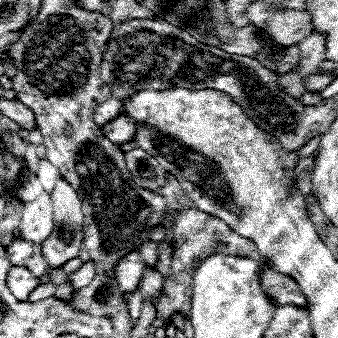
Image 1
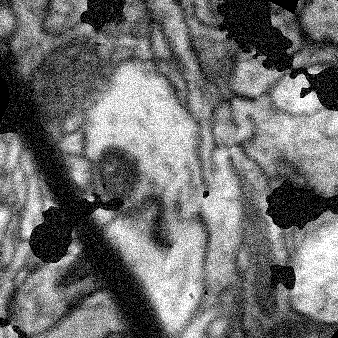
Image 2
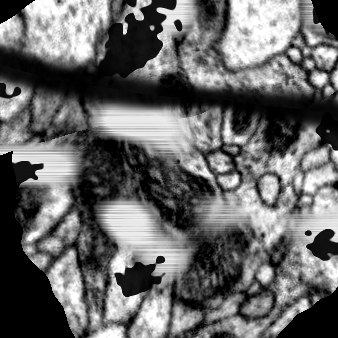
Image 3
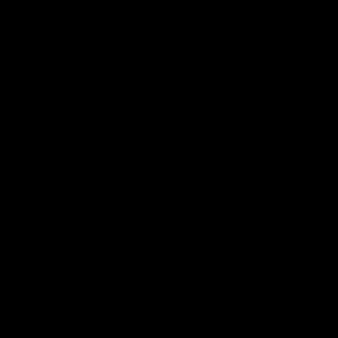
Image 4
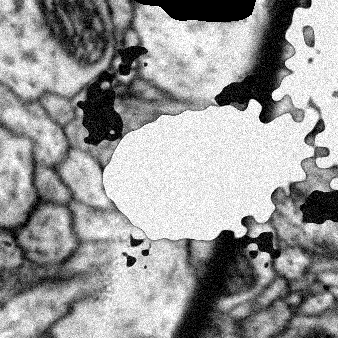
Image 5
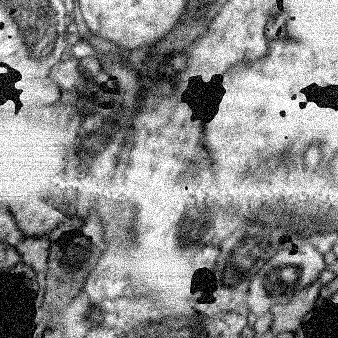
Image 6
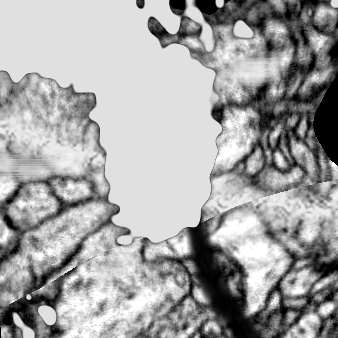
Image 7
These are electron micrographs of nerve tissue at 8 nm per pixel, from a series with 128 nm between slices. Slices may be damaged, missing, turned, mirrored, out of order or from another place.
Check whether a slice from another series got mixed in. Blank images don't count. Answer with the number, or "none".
none

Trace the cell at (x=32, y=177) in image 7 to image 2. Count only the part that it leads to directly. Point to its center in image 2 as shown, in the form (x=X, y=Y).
(x=311, y=54)

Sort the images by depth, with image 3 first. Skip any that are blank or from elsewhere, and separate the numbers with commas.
3, 1, 6, 2, 5, 7

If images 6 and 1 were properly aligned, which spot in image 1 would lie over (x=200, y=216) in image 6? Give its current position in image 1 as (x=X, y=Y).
(x=152, y=137)

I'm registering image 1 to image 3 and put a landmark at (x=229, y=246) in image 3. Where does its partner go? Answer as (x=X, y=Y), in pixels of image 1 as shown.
(x=54, y=71)

